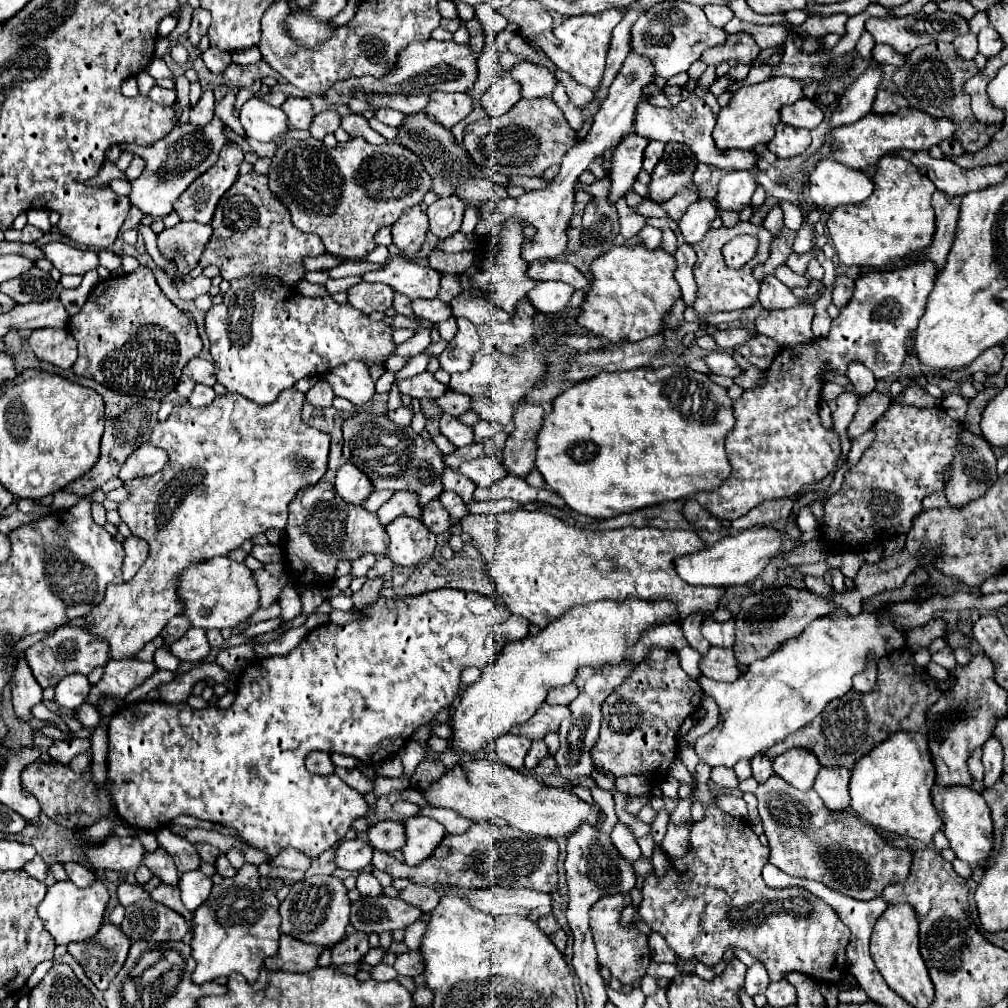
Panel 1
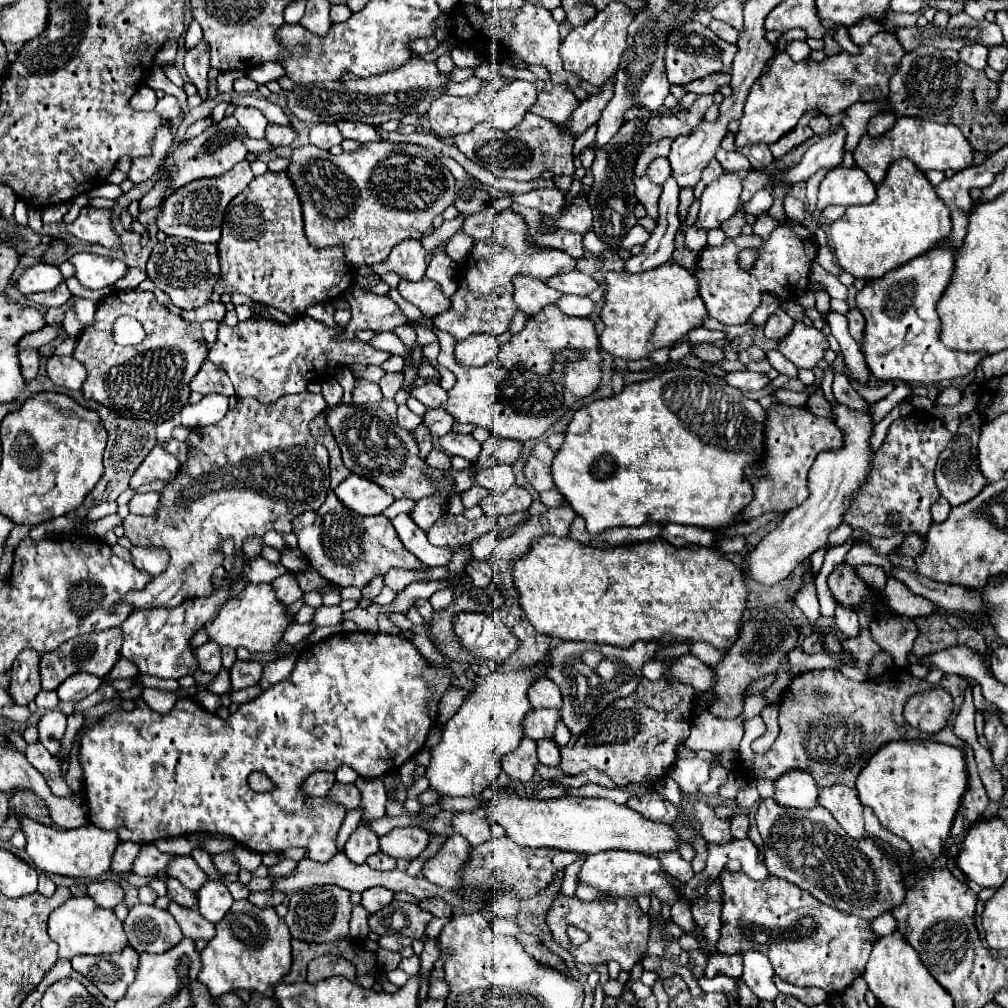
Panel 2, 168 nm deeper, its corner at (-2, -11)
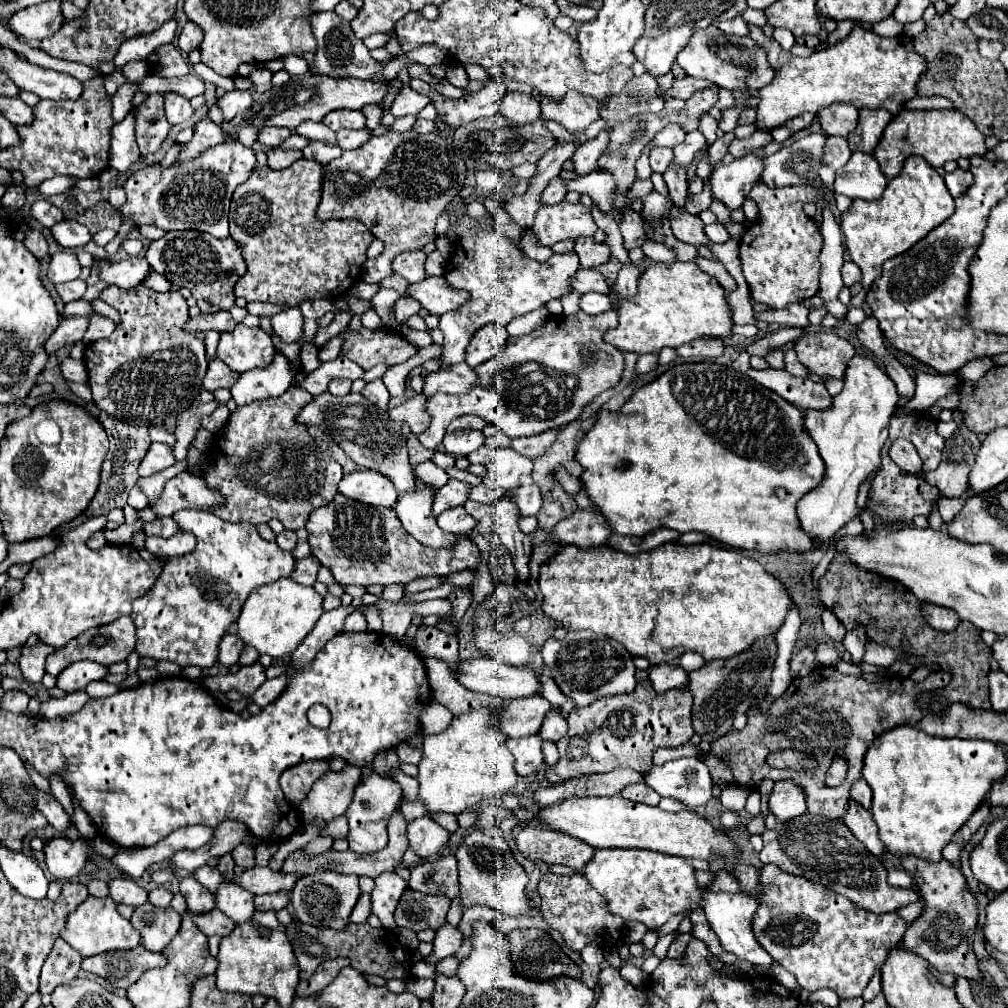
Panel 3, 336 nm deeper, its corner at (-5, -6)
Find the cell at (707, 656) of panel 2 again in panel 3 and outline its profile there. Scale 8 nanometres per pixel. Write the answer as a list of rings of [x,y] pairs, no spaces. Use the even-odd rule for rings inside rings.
[[[686,652],[686,654],[680,656],[680,666],[682,666],[682,670],[686,670],[686,672],[694,672],[694,670],[698,670],[700,666],[704,666],[704,658],[700,658],[698,654]]]

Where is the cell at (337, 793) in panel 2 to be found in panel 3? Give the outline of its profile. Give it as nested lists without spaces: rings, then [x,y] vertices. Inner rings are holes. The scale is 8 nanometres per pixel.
[[[346,764],[342,772],[328,770],[308,792],[304,802],[297,806],[303,823],[314,820],[330,822],[336,816],[342,816],[352,802],[356,782],[360,780],[360,768]]]

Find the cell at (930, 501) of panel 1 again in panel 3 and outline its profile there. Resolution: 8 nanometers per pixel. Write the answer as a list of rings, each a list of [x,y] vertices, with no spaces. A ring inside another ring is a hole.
[[[966,494],[960,496],[960,498],[946,498],[946,496],[942,496],[938,500],[938,510],[942,514],[942,520],[944,522],[952,522],[958,516],[958,512],[962,510],[964,502],[966,502]]]

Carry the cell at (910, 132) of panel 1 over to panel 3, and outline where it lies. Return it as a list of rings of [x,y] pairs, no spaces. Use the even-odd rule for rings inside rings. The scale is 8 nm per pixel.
[[[904,110],[904,114],[892,118],[884,130],[882,142],[874,150],[874,158],[880,162],[880,168],[888,178],[898,176],[904,168],[904,160],[910,156],[922,156],[928,164],[938,168],[948,160],[970,158],[974,154],[986,154],[984,134],[958,110]]]

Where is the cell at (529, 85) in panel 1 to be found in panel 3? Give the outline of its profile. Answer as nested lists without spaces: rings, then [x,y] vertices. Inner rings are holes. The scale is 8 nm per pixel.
[[[570,90],[564,102],[548,102],[548,98],[542,98],[542,116],[556,120],[570,134],[580,134],[596,122],[600,118],[600,108],[600,102],[580,94],[578,90]]]

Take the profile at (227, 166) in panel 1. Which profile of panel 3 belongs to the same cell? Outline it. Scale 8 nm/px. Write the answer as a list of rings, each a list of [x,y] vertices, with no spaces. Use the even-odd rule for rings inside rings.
[[[224,142],[198,154],[196,158],[162,168],[158,162],[148,164],[124,182],[126,202],[116,210],[118,218],[130,218],[136,226],[152,224],[164,232],[172,230],[200,230],[216,238],[228,236],[228,208],[232,192],[238,184],[246,182],[256,168],[252,148],[240,142]]]

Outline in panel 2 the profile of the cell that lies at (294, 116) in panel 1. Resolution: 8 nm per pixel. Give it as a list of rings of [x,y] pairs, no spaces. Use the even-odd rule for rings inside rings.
[[[269,123],[267,127],[267,143],[273,147],[281,147],[281,145],[291,145],[297,137],[297,131],[293,125],[273,125]]]

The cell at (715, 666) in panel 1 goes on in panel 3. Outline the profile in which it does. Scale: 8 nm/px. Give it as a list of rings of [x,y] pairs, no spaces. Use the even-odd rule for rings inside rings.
[[[678,658],[674,662],[668,664],[660,664],[660,666],[652,666],[648,668],[648,678],[652,680],[652,686],[656,692],[666,692],[670,688],[680,688],[686,684],[688,674],[684,674],[680,670]]]

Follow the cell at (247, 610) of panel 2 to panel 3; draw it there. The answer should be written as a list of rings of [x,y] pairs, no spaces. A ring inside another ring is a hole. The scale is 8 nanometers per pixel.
[[[290,578],[272,582],[252,590],[244,610],[238,618],[238,636],[248,644],[260,650],[260,654],[270,654],[272,658],[290,656],[296,646],[312,632],[318,618],[324,614],[322,596],[312,586],[300,586]]]

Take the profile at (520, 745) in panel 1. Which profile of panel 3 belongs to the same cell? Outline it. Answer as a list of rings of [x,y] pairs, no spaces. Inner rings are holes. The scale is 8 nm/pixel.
[[[538,734],[524,738],[508,738],[506,746],[514,756],[514,768],[520,776],[534,774],[544,764],[542,738]]]

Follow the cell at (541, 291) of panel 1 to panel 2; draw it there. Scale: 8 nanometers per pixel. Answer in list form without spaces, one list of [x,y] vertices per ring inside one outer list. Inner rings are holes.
[[[561,295],[555,305],[563,313],[573,317],[587,317],[595,309],[595,303],[589,297],[579,297],[579,295]]]

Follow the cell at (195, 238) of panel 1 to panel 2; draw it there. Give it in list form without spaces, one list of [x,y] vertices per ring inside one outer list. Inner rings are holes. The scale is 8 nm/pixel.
[[[167,237],[163,243],[153,247],[153,253],[147,261],[149,279],[169,295],[171,303],[179,309],[195,309],[201,303],[209,301],[213,285],[217,281],[219,259],[217,259],[217,243],[199,243],[193,239]]]

